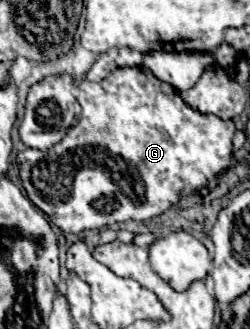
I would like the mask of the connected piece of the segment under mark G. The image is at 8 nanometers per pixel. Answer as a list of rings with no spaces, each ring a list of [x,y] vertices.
[[[144,66],[116,68],[100,82],[82,80],[76,88],[76,98],[82,106],[80,120],[76,126],[68,128],[58,144],[44,152],[26,148],[16,156],[28,198],[66,234],[100,230],[124,220],[160,216],[232,166],[234,122],[190,108],[176,88],[158,80]]]

